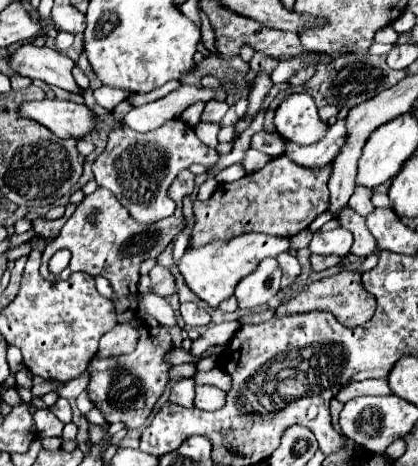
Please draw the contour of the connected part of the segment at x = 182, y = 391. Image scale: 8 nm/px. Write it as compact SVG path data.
M179 379L171 387L171 397L169 401L183 405L183 407L193 407L193 397L195 397L195 383L193 379Z

